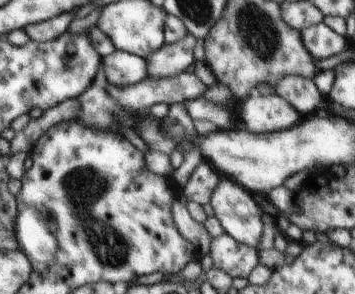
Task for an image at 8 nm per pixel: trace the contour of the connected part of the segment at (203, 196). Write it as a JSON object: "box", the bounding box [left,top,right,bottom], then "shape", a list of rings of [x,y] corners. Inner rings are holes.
{"box":[182,160,220,205],"shape":[[[202,160],[202,163],[191,174],[187,184],[182,186],[185,199],[188,202],[194,201],[201,205],[210,203],[220,178],[219,172],[209,162]]]}

